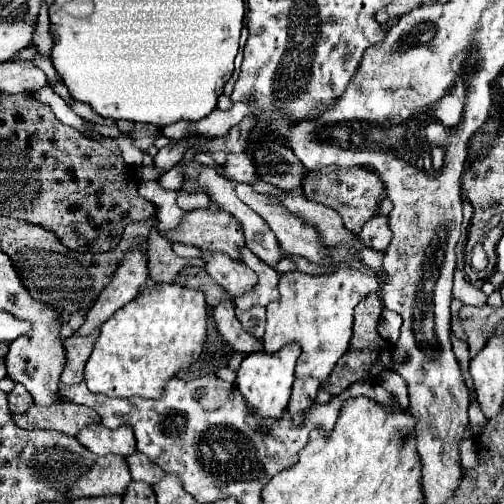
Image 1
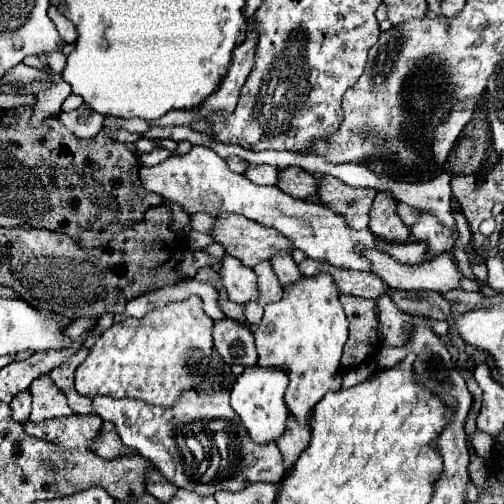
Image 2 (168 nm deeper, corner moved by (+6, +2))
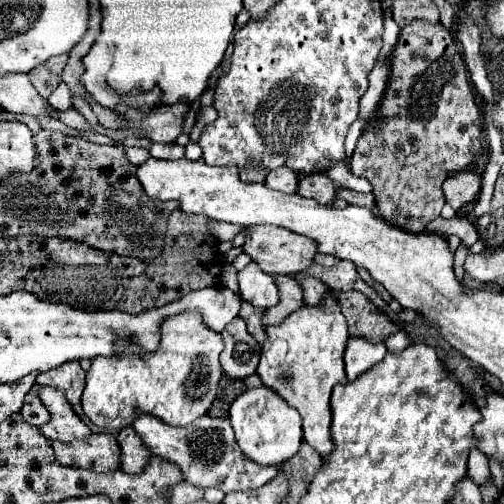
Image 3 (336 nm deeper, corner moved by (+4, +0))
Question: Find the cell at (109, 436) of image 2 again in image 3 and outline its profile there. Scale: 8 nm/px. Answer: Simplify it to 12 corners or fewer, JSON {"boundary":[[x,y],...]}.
{"boundary":[[125,427],[121,445],[121,469],[141,473],[149,459],[143,439],[133,427]]}

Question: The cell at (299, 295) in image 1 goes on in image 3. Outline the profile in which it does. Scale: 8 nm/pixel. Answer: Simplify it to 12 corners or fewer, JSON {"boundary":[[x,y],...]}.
{"boundary":[[337,299],[267,327],[257,375],[333,451],[349,339]]}

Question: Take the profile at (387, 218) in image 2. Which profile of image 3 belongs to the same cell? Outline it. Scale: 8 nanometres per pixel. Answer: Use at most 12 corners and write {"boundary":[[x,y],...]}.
{"boundary":[[405,25],[349,161],[419,233],[483,153],[461,45]]}

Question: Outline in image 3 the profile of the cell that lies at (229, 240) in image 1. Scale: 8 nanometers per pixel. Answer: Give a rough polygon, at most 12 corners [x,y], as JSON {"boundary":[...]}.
{"boundary":[[255,225],[243,251],[269,275],[309,269],[317,243]]}

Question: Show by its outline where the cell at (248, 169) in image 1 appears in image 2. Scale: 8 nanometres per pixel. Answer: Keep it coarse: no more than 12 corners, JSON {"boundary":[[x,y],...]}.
{"boundary":[[253,165],[243,175],[257,185],[275,185],[277,167]]}

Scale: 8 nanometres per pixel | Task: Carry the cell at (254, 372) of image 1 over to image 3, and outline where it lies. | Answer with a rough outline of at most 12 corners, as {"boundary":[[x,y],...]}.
{"boundary":[[267,387],[231,405],[245,457],[277,465],[301,447],[301,417]]}

